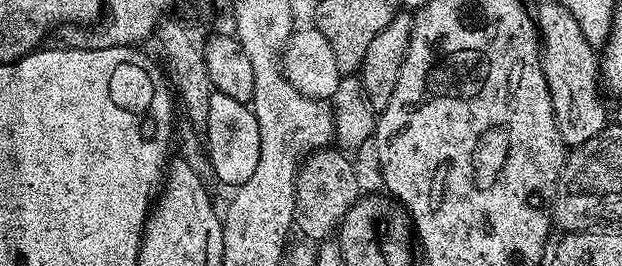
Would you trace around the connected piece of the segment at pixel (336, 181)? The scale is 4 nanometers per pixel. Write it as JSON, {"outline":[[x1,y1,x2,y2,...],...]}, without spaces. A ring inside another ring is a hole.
{"outline":[[335,147,317,149,299,167,299,177,295,181,293,225,308,237,304,237,308,242,320,243,327,238,334,238,353,203,360,200,359,177,346,156,350,157]]}

